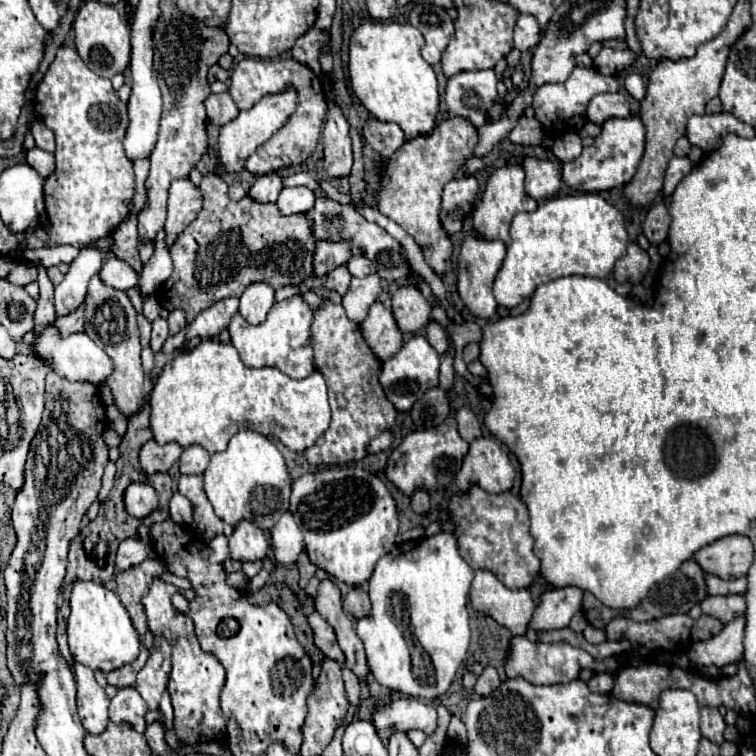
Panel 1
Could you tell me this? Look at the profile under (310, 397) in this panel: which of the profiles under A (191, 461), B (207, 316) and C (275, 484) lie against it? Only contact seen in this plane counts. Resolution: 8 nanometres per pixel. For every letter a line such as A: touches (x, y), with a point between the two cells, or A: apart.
A: touches (201, 447)
B: touches (210, 338)
C: touches (239, 431)

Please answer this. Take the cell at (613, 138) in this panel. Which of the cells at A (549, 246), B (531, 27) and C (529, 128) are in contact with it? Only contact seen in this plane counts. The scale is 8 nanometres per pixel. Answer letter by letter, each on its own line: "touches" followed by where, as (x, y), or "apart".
A: touches (588, 192)
B: apart
C: apart

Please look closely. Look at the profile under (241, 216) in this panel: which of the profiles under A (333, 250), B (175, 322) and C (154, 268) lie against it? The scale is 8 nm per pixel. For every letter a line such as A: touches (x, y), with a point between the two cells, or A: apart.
A: touches (312, 258)
B: touches (183, 311)
C: touches (171, 272)

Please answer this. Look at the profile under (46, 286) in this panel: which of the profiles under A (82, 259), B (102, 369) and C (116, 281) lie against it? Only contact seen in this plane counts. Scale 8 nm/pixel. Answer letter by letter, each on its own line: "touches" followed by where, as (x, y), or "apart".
A: touches (54, 301)
B: touches (43, 327)
C: apart

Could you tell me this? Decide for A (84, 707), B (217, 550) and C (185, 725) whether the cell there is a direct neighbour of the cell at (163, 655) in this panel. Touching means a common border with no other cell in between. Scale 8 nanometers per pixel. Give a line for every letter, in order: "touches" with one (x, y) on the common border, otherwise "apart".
A: apart
B: apart
C: touches (170, 657)

